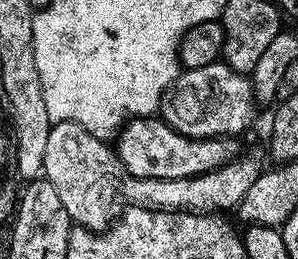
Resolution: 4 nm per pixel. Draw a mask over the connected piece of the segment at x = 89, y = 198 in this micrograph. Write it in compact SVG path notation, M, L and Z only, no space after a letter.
M57 121L52 124L49 131L49 143L45 147L45 159L43 160L42 176L49 183L53 183L61 203L65 203L65 211L69 214L72 222L76 226L92 231L102 231L112 224L111 208L115 205L119 193L123 193L124 202L142 205L153 209L165 209L168 211L186 211L189 213L219 213L234 210L245 199L245 194L249 192L249 187L257 183L260 173L264 172L265 165L262 165L255 157L236 156L235 160L228 165L222 165L219 169L214 169L208 173L202 173L196 177L186 177L185 179L141 179L128 175L124 165L119 162L118 152L111 149L106 140L101 137L94 137L85 127L77 123L68 121Z

